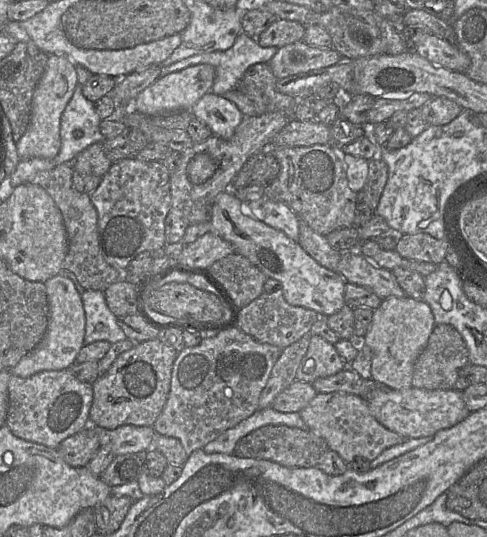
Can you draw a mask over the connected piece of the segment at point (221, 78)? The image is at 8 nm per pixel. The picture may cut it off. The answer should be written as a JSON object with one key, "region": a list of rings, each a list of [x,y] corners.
{"region":[[[241,32],[232,47],[224,51],[202,53],[182,59],[170,66],[162,66],[161,77],[183,70],[187,67],[210,64],[215,68],[215,79],[211,91],[217,95],[224,95],[238,89],[239,81],[251,65],[268,63],[278,48],[263,47],[257,39]]]}

